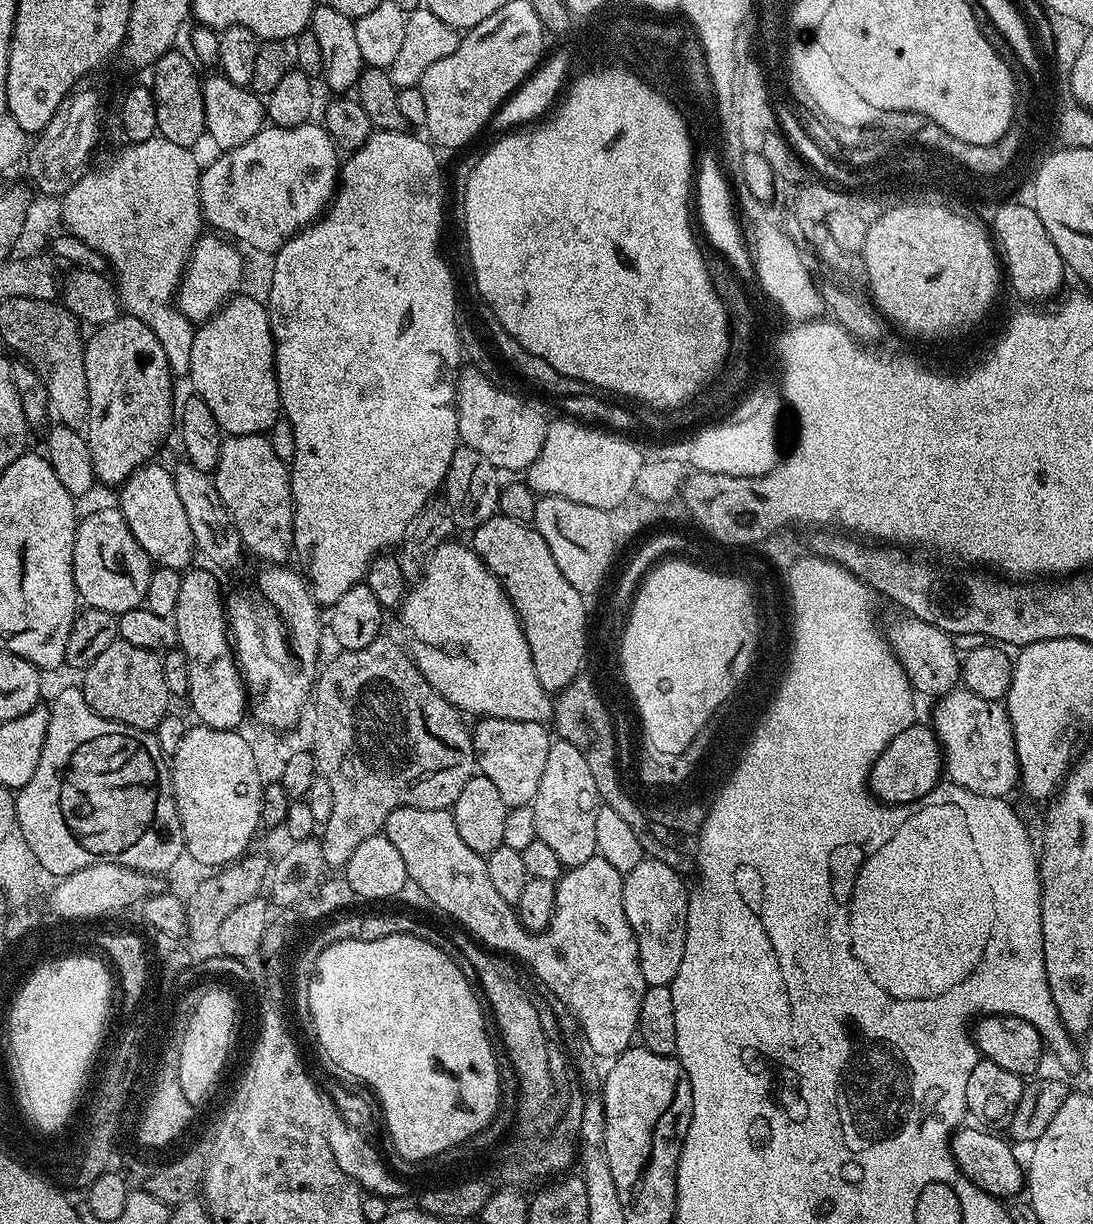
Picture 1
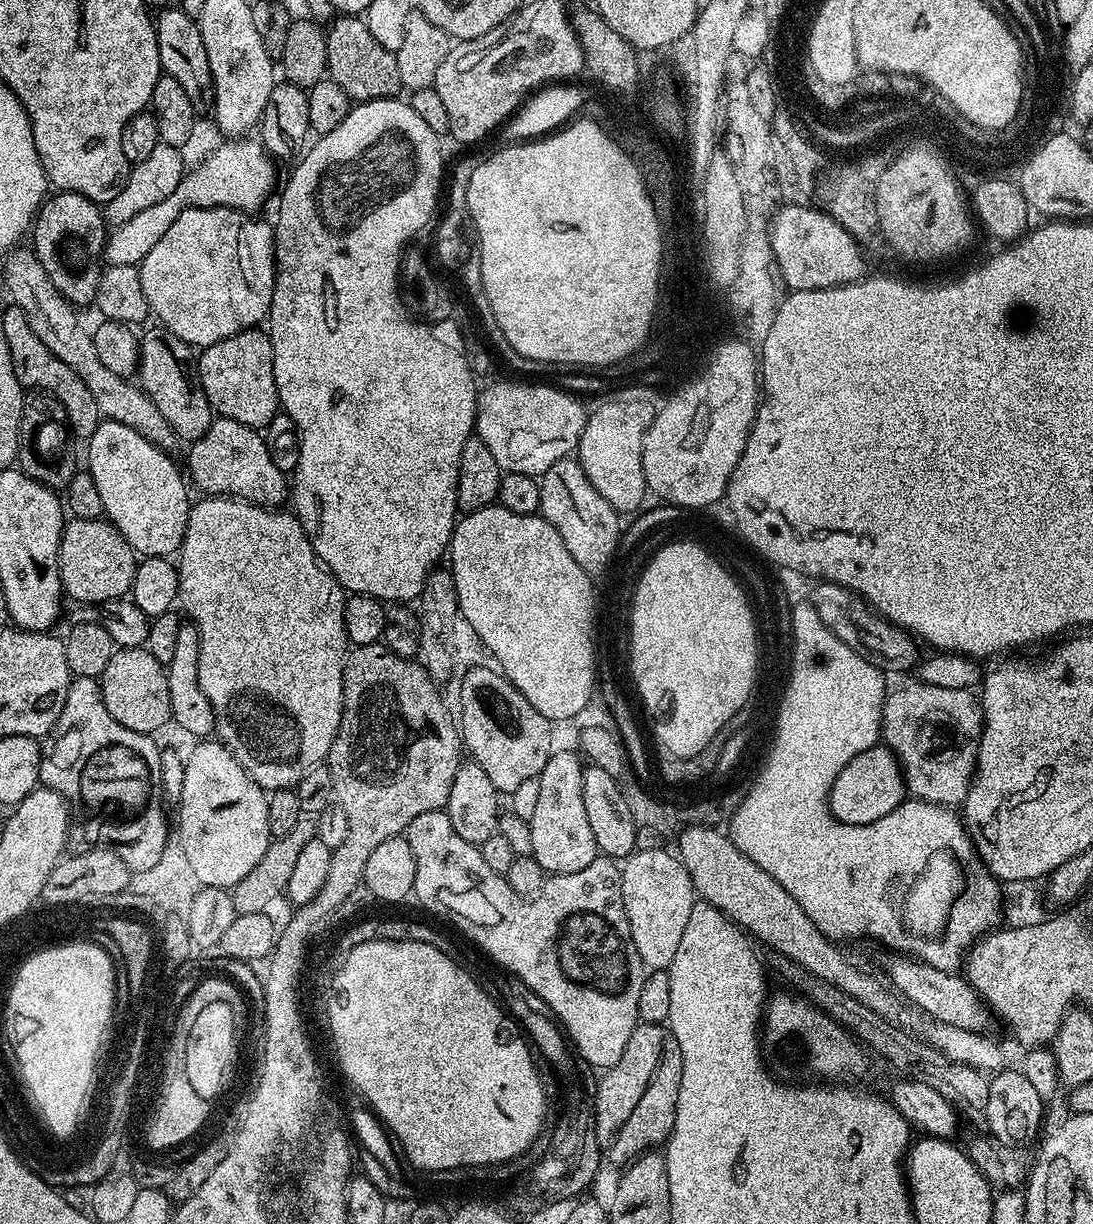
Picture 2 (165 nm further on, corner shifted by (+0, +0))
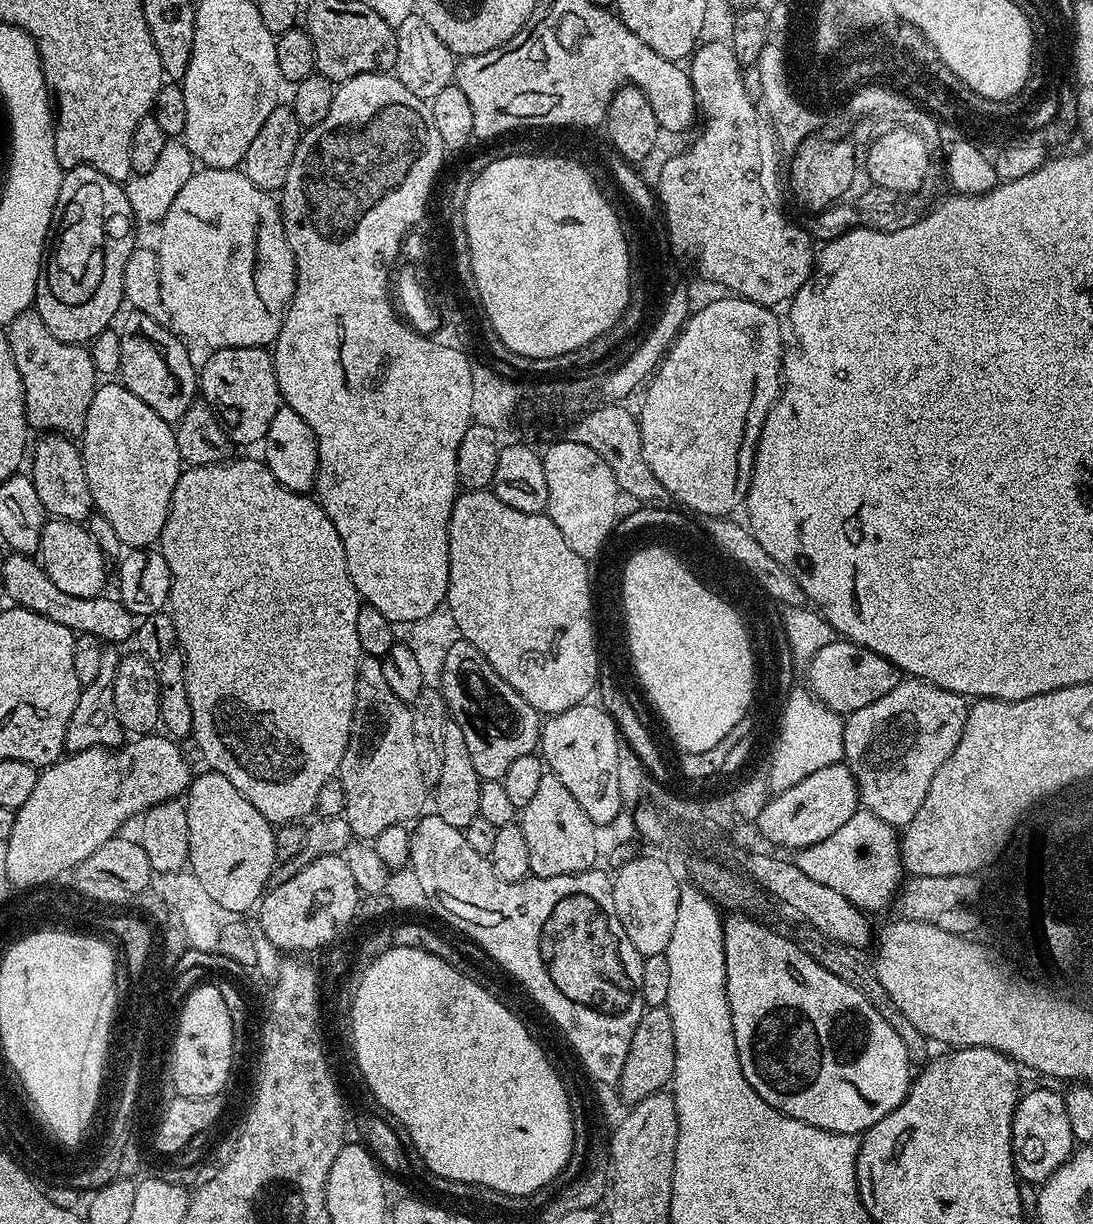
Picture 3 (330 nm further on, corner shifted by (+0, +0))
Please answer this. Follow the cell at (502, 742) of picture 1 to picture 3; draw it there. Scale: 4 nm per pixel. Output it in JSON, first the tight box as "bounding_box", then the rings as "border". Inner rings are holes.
{"bounding_box":[438,639,541,780],"border":[[[457,639],[445,655],[438,691],[444,696],[451,723],[462,730],[474,770],[481,780],[503,780],[518,758],[533,755],[540,743],[541,713],[536,712],[496,673],[467,640]]]}

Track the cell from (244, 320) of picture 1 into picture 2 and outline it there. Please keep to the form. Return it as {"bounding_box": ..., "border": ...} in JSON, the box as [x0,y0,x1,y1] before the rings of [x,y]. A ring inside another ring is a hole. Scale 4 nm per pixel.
{"bounding_box":[198,327,276,430],"border":[[[259,327],[247,328],[230,338],[222,338],[222,342],[214,342],[199,353],[198,367],[202,390],[206,390],[213,413],[257,430],[263,429],[276,416],[274,358],[267,331]]]}

